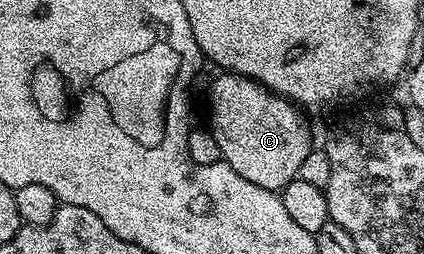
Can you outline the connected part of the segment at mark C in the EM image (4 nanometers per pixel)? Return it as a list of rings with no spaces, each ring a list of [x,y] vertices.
[[[225,71],[210,85],[210,122],[216,143],[222,152],[222,161],[236,171],[236,175],[244,175],[248,183],[256,183],[256,187],[280,191],[286,184],[297,178],[300,163],[304,163],[304,155],[312,148],[310,129],[306,126],[303,110],[294,102],[286,100],[279,93],[263,87],[259,81],[251,77],[241,77],[238,73]]]

